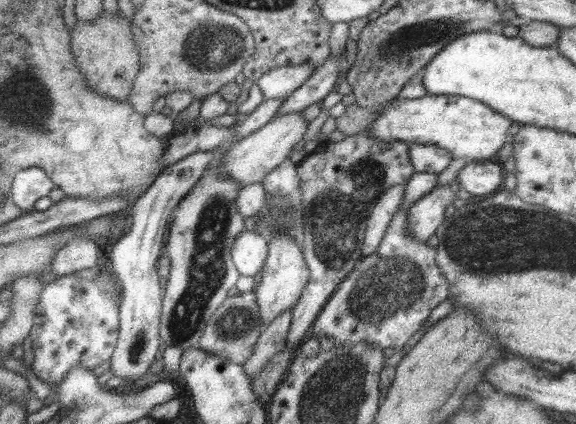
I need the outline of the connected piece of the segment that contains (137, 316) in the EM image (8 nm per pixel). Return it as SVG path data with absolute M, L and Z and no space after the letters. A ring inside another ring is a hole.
M196 151L169 164L168 167L164 167L159 172L159 175L156 176L156 180L152 181L152 184L146 188L146 191L141 196L138 196L138 200L129 206L128 212L132 216L130 230L126 234L121 234L120 238L112 246L112 252L109 254L110 268L119 284L120 306L118 311L119 334L113 353L109 358L109 370L114 376L119 376L123 380L127 380L128 383L134 383L144 376L144 373L149 370L150 364L156 360L163 347L159 339L159 319L161 316L163 289L160 288L158 283L159 274L157 273L156 263L158 263L159 257L163 252L164 232L167 232L166 226L168 226L170 212L172 212L174 207L177 207L180 200L196 185L198 179L204 175L212 159L212 151Z

